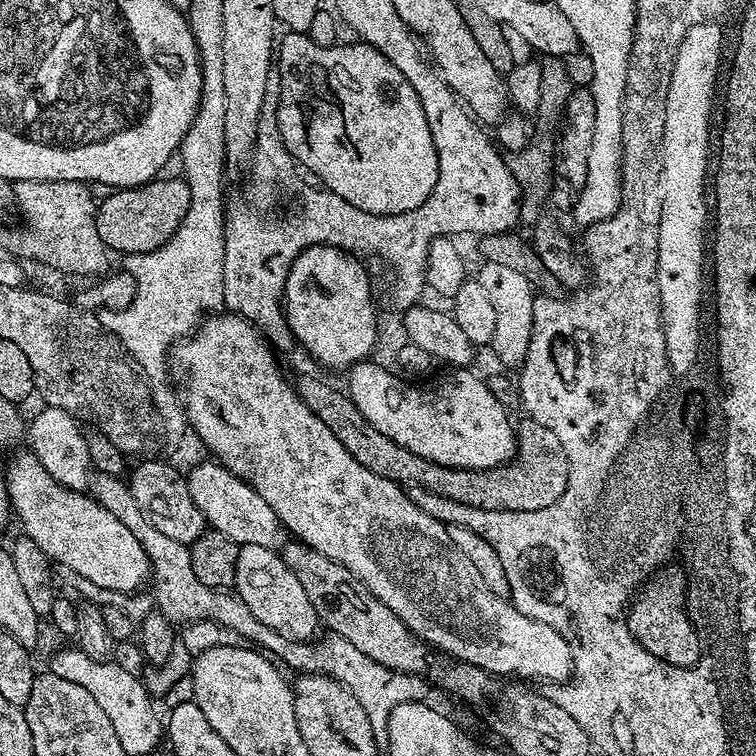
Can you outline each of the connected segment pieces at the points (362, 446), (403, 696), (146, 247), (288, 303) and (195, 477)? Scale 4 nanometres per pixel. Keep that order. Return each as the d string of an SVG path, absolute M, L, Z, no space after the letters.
M304 376L298 383L298 391L302 402L310 406L310 410L374 474L382 478L392 480L409 489L414 487L425 488L442 498L453 499L462 506L478 507L482 510L498 510L499 512L533 512L542 510L558 502L567 490L568 462L562 445L558 442L557 435L551 430L546 430L542 422L531 418L524 418L518 424L516 438L516 454L506 464L499 464L497 468L487 468L481 472L466 470L465 468L451 468L450 466L438 466L431 464L426 458L406 450L406 446L398 446L386 434L374 430L366 422L362 410L354 406L354 402L348 397L347 391L335 388L324 380L315 380L312 376Z
M93 475L90 492L99 504L106 506L106 510L114 514L114 518L118 518L118 522L124 523L130 529L130 534L138 538L142 550L146 550L150 565L150 588L156 591L155 607L160 615L171 620L173 625L181 626L180 624L187 620L217 620L218 623L233 628L238 635L245 636L249 645L271 654L285 669L293 668L293 673L296 674L319 674L338 681L352 691L358 702L362 702L362 710L366 710L366 718L370 718L376 744L382 750L388 746L388 719L394 706L418 704L429 699L428 684L423 675L391 672L386 666L374 662L374 658L366 658L366 654L362 654L358 646L353 646L346 642L346 638L335 634L325 635L326 638L321 644L286 638L278 634L278 630L270 630L270 626L258 622L258 618L254 618L250 611L250 606L246 606L246 602L242 602L235 595L202 586L202 582L198 582L198 574L194 574L191 547L182 542L174 542L174 538L162 534L162 530L156 529L152 532L155 526L145 518L138 502L134 502L134 494L123 479L120 481L116 476Z
M179 175L164 179L157 178L136 188L109 191L109 196L99 201L96 225L98 238L102 238L105 249L128 256L153 252L174 235L182 218L186 218L186 210L190 210L190 186Z
M315 244L313 246L307 246L303 249L297 257L294 258L294 262L289 269L287 276L287 284L284 290L283 308L288 323L288 327L294 335L295 341L300 345L304 346L322 365L332 368L334 370L345 371L357 364L362 360L367 359L375 349L376 346L376 321L377 311L374 312L374 306L376 302L374 299L374 292L372 296L372 290L370 288L370 282L363 266L357 261L359 260L355 255L340 250L336 247L329 246L327 244Z
M211 463L194 465L192 473L189 471L186 476L190 498L194 498L194 506L202 510L205 525L211 531L226 534L226 538L230 538L235 544L266 546L270 549L283 545L286 536L278 514L270 506L270 502L266 502L266 498L262 498L258 490L251 488L223 464Z

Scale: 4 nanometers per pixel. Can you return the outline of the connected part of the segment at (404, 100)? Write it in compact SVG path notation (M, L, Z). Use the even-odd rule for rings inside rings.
M288 30L283 34L285 36L282 37L283 35L281 35L278 40L281 98L277 108L277 124L278 130L281 132L282 142L285 143L285 148L295 163L301 169L309 168L321 180L316 179L325 189L332 191L340 198L344 198L346 202L350 203L351 206L356 206L358 210L368 211L370 214L376 215L398 215L406 214L407 211L418 210L418 206L422 206L430 198L430 194L438 182L438 154L434 146L434 138L430 134L430 122L426 122L426 110L422 110L422 102L418 98L414 86L410 86L410 82L402 74L402 70L398 70L398 66L394 66L394 62L390 62L390 58L386 58L386 54L382 54L374 46L363 42L355 42L356 44L337 42L334 45L318 46L317 42L312 41L303 32Z

